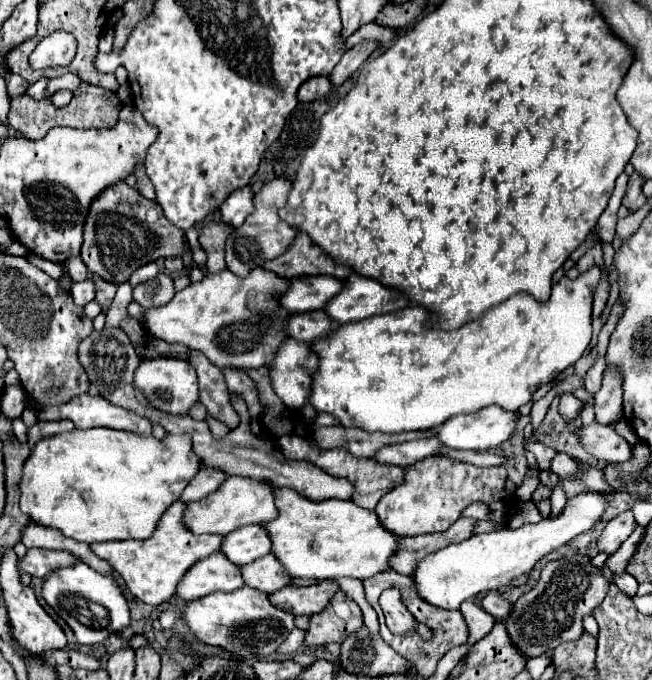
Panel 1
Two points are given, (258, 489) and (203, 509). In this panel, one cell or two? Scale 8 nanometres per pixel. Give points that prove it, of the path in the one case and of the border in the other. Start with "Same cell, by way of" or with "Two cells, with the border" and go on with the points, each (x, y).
Same cell, by way of (249, 491), (207, 513)

